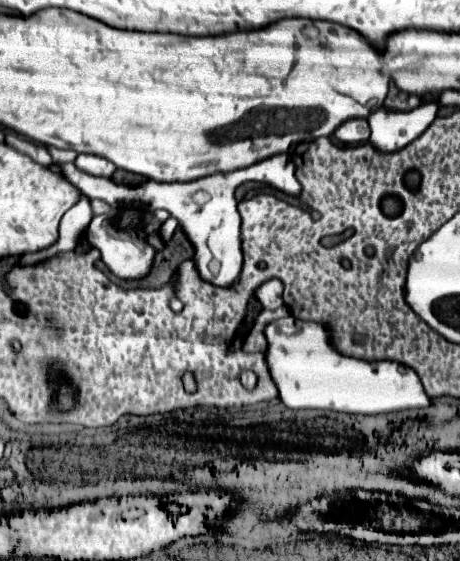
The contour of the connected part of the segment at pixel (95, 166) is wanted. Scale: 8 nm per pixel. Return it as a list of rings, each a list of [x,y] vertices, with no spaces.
[[[79,154],[75,160],[75,166],[95,176],[111,176],[115,172],[115,166],[109,160],[103,160],[101,156],[93,156],[93,154]]]

